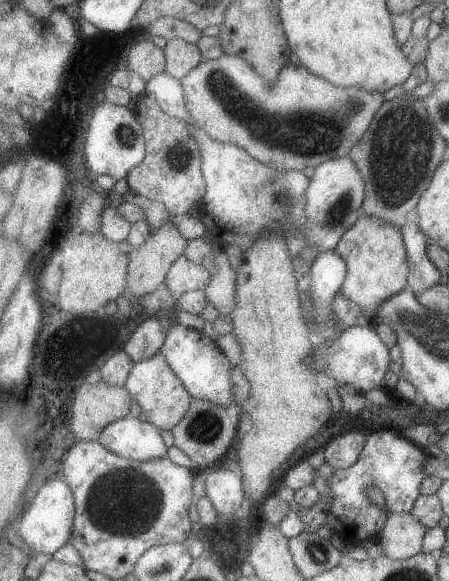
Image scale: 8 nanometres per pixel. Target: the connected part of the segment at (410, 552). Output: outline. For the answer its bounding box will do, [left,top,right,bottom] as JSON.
[377,512,426,560]

